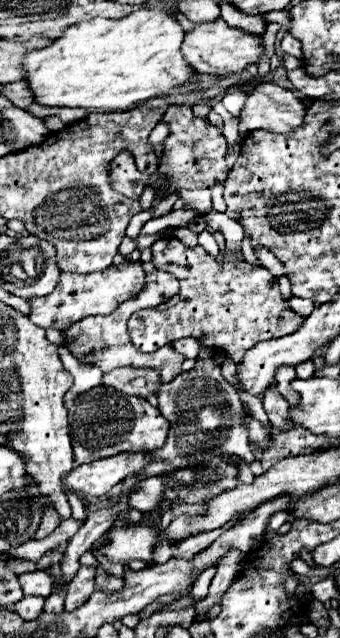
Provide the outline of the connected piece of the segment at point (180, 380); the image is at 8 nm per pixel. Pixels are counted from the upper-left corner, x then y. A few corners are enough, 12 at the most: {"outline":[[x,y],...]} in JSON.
{"outline":[[213,358],[155,392],[171,432],[145,476],[209,454],[253,462],[237,390]]}

